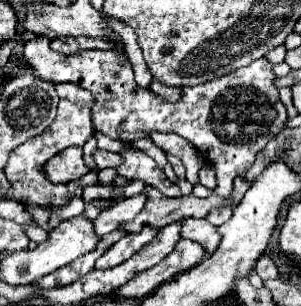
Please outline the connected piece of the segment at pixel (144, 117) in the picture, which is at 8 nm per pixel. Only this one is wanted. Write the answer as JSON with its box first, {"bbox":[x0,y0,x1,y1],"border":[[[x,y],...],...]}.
{"bbox":[23,36,285,198],"border":[[[37,36],[23,48],[25,60],[43,80],[59,84],[71,82],[89,90],[95,98],[93,124],[95,130],[117,138],[121,142],[133,142],[135,138],[147,138],[147,130],[173,132],[189,140],[205,162],[217,168],[217,196],[229,198],[233,192],[233,178],[239,172],[247,172],[255,162],[255,156],[263,150],[267,140],[285,128],[285,108],[279,100],[279,90],[273,86],[273,70],[267,58],[259,58],[245,68],[229,72],[219,80],[211,80],[197,86],[183,88],[183,98],[175,104],[165,102],[151,90],[137,86],[133,68],[123,52],[115,50],[87,50],[79,54],[59,54],[49,48],[47,36]]]}

